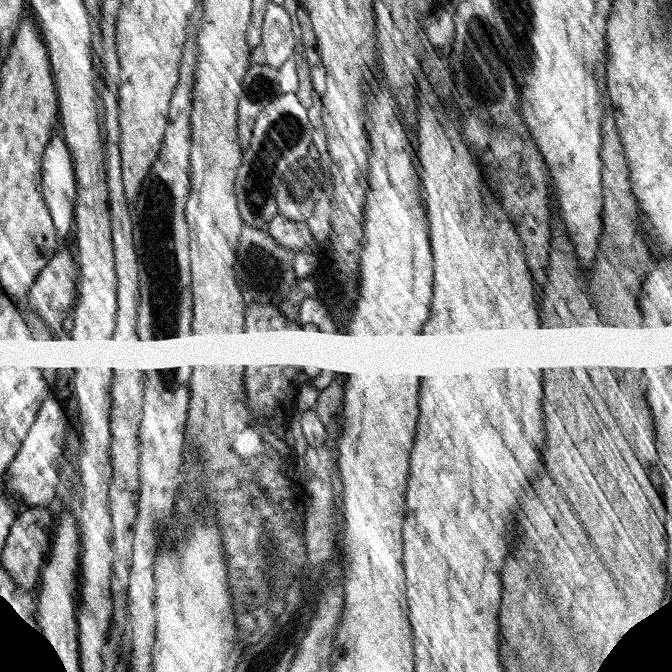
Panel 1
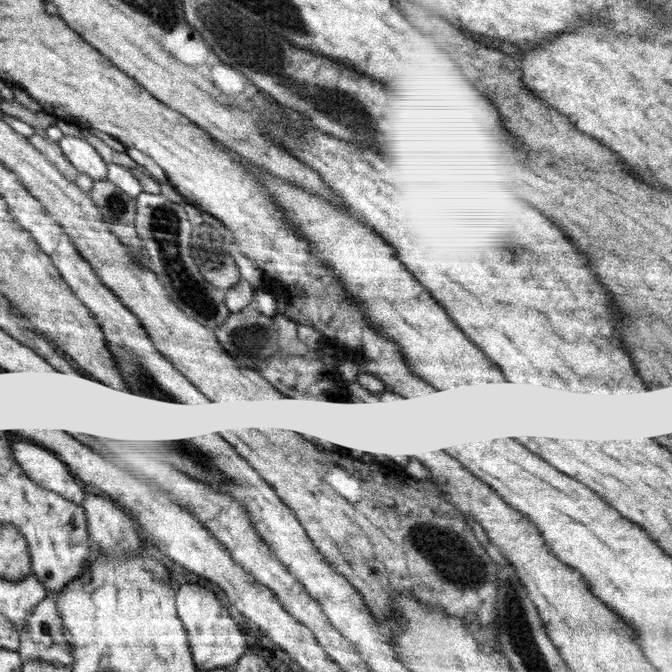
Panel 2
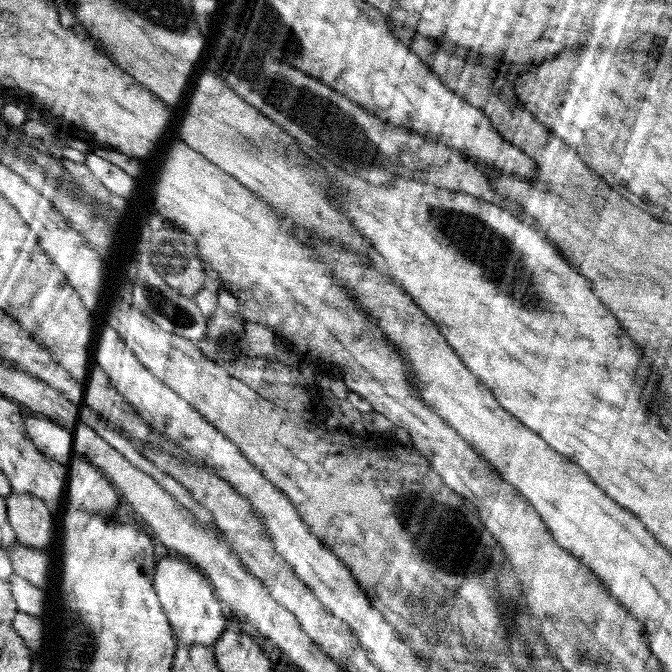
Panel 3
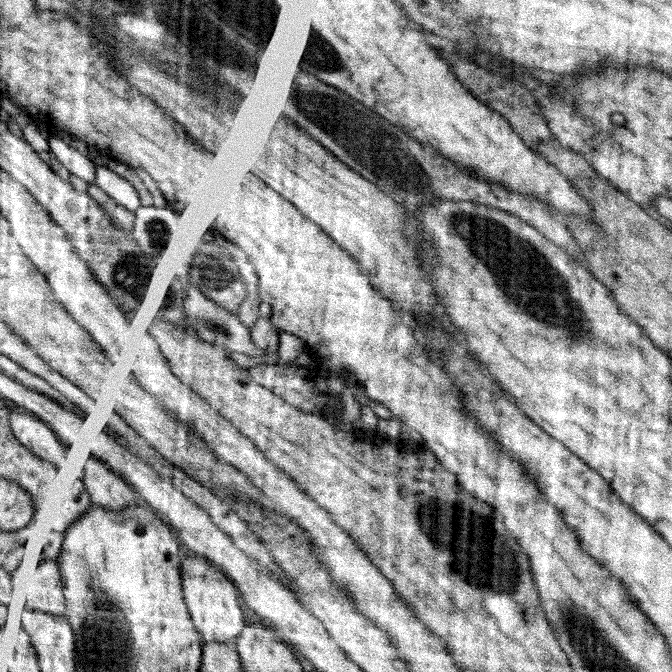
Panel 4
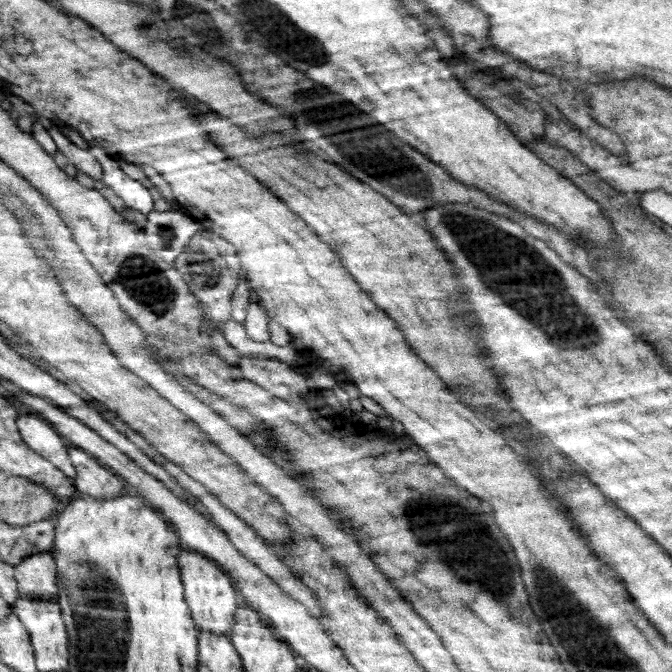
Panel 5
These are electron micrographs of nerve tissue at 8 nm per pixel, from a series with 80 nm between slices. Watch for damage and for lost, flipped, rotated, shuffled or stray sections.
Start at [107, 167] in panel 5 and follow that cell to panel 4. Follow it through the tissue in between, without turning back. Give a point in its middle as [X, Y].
[122, 191]

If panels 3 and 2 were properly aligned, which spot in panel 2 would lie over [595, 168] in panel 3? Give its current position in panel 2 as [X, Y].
[602, 154]

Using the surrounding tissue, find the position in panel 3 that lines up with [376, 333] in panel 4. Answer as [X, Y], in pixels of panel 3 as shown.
[348, 323]

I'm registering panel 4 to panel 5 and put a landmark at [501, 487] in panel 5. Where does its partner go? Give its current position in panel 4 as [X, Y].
[517, 494]

